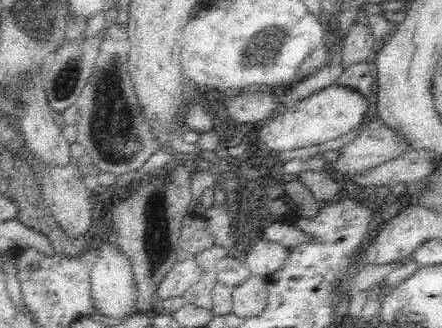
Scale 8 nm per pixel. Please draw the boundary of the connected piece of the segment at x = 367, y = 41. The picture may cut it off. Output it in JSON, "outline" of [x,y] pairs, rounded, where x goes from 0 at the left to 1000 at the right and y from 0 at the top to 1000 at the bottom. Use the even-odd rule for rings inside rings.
{"outline":[[[801,70],[771,131],[771,201],[776,213],[801,192],[837,183],[848,162],[848,119],[830,76]]]}

